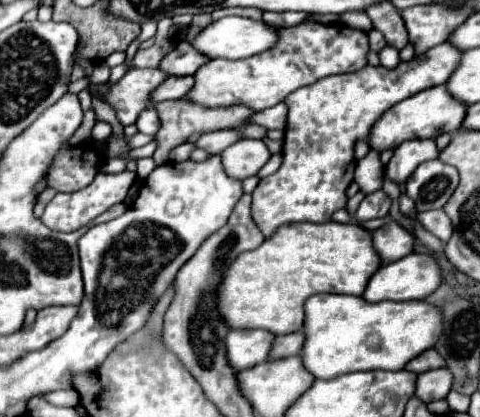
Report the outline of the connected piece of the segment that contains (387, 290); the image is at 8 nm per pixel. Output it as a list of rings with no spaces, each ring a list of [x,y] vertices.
[[[411,253],[399,261],[393,261],[389,265],[379,267],[379,271],[371,277],[363,297],[367,301],[409,301],[409,299],[427,299],[439,285],[441,285],[441,267],[435,261],[433,255],[423,253]]]

